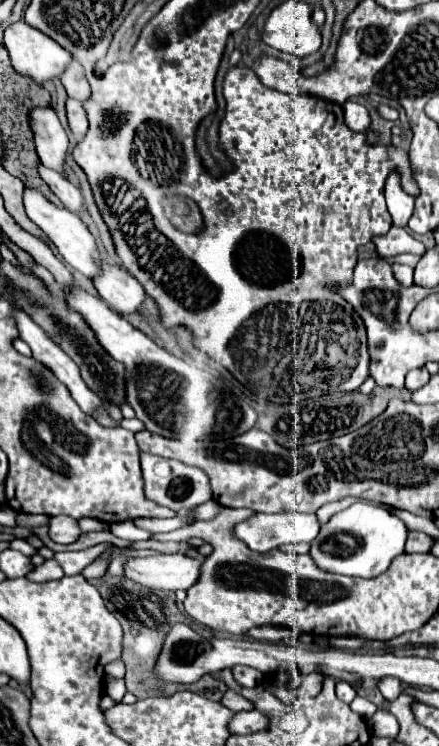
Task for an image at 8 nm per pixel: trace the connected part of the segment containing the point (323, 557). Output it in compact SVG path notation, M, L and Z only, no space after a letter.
M357 502L347 510L331 516L331 520L323 524L323 530L319 532L315 542L311 542L309 554L321 570L345 576L371 578L383 574L391 566L393 558L405 554L407 534L409 528L391 510Z

